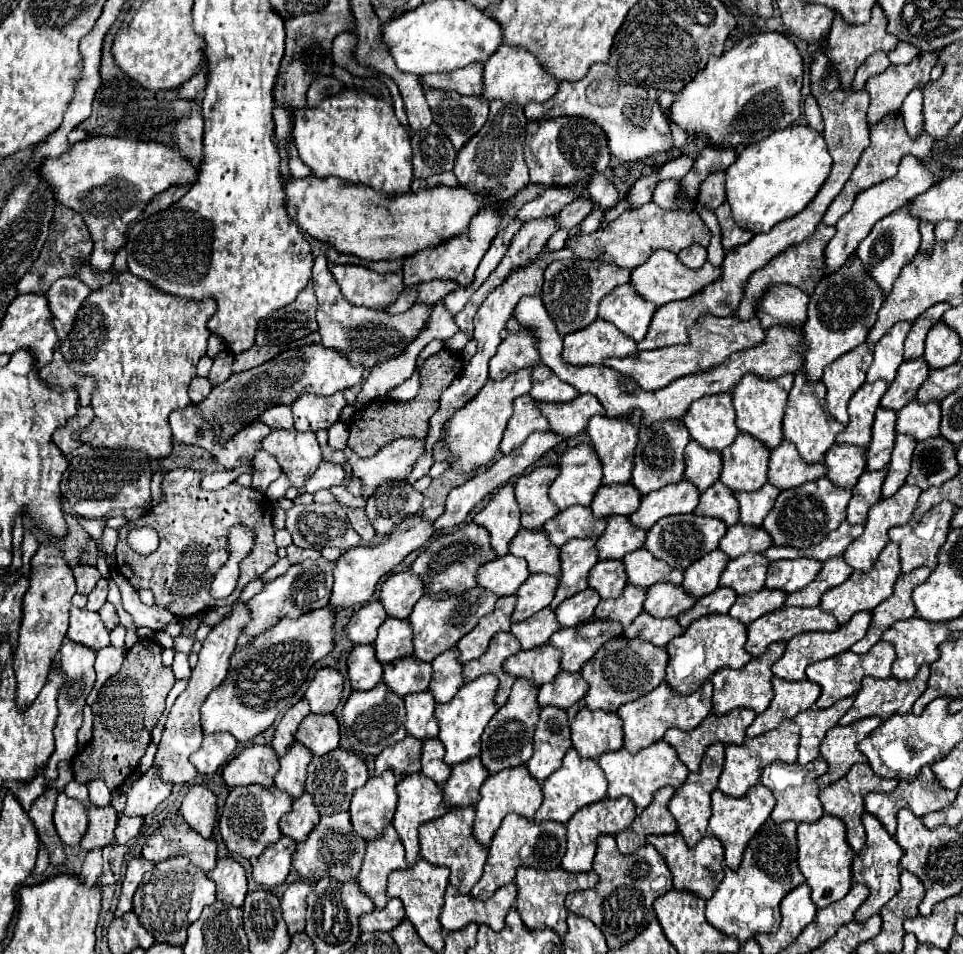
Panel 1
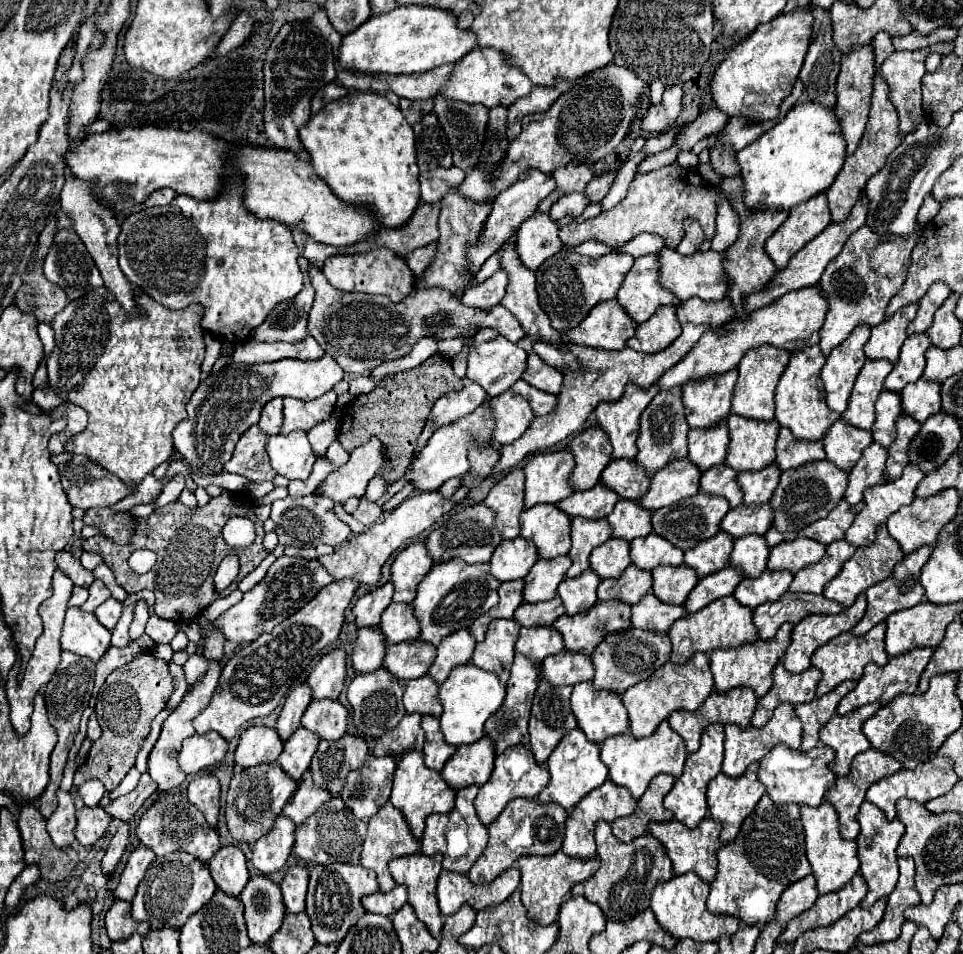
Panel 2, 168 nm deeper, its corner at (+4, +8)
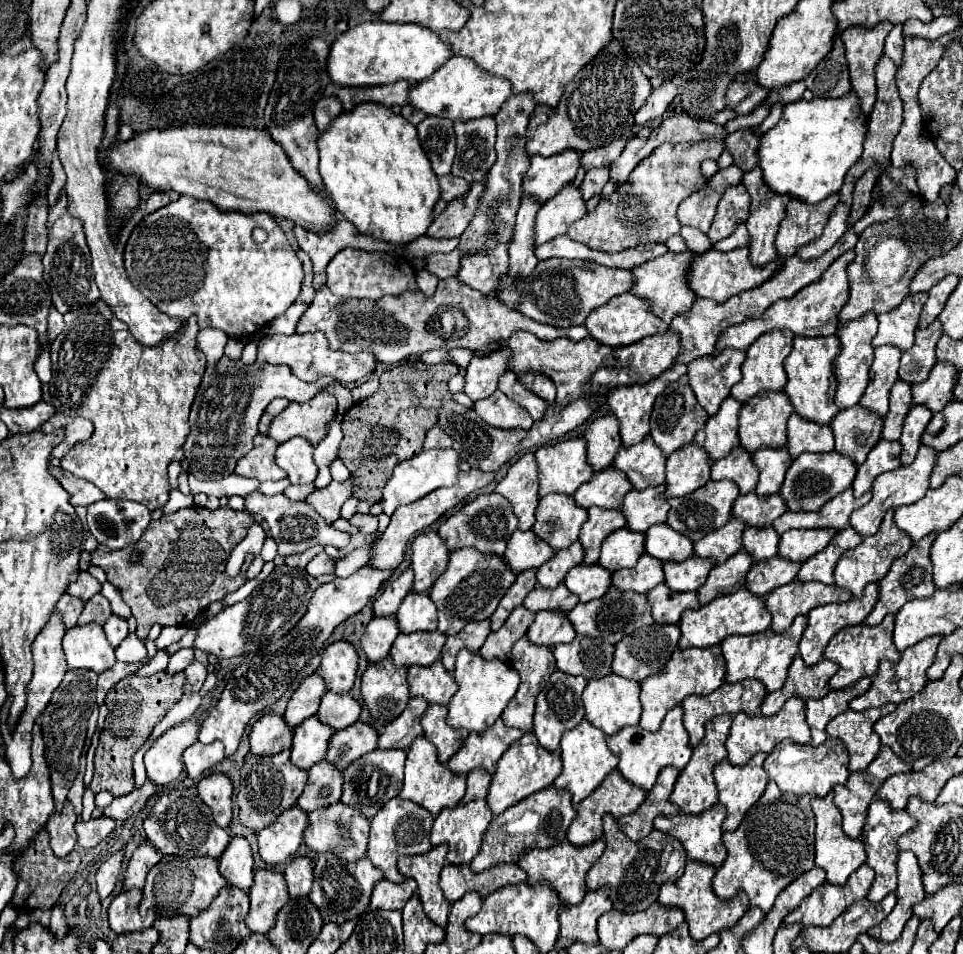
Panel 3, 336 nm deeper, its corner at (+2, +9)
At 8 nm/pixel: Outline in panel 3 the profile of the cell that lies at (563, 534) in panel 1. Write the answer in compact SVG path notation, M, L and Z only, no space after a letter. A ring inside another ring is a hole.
M609 467L605 471L599 471L591 477L591 481L583 483L573 499L579 507L601 507L601 509L619 509L623 503L623 497L627 491L631 491L631 483L621 471L615 471L615 467Z

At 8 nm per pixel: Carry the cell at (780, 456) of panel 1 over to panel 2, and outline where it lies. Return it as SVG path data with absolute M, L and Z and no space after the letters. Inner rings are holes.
M787 428L779 430L775 462L781 470L799 468L813 460L825 460L825 450L821 440L817 440L817 444L809 444L809 440L797 440Z

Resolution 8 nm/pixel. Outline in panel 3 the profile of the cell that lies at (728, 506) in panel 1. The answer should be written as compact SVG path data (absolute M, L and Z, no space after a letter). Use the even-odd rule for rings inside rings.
M735 447L731 455L711 465L711 479L713 481L729 479L739 487L741 495L751 493L755 489L755 467L751 467L751 455Z

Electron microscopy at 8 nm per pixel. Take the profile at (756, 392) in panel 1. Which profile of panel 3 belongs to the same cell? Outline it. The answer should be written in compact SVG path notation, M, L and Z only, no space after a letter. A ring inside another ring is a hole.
M771 331L771 333L761 335L747 349L747 359L745 359L745 363L741 367L743 379L733 385L731 397L737 399L739 403L747 403L751 397L755 397L761 391L781 391L785 387L785 381L787 381L785 369L783 369L783 361L791 353L791 347L793 347L791 331Z

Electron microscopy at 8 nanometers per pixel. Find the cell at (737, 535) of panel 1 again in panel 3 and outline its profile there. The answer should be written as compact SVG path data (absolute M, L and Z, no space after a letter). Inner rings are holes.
M753 491L749 495L739 495L733 505L733 517L741 519L747 527L769 527L777 517L787 511L779 495L759 497Z

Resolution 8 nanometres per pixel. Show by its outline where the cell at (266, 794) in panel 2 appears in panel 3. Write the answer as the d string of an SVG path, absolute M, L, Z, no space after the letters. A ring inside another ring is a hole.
M289 751L271 757L247 755L245 765L241 767L241 787L237 793L239 821L251 831L261 831L263 827L271 825L285 809L297 803L305 783L307 783L307 771L295 767L289 761Z

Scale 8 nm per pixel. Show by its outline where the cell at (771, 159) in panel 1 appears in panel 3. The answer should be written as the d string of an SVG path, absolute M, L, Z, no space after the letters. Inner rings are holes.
M853 93L839 99L801 99L787 105L779 123L761 135L757 149L767 187L777 195L797 197L807 203L823 201L841 189L845 173L859 161L865 131L867 117L861 115L859 99Z

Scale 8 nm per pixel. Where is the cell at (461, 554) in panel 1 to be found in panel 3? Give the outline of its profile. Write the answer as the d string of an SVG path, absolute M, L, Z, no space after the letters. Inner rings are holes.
M497 493L479 495L475 501L463 505L457 513L453 513L445 523L439 525L439 537L447 545L449 551L461 549L461 547L473 547L479 553L491 553L491 555L503 555L507 539L517 529L517 519L511 511L511 505Z

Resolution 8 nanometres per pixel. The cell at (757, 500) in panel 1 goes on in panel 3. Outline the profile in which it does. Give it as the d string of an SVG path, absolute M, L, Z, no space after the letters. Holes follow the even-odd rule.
M787 449L781 451L757 451L753 455L753 463L759 469L759 483L755 487L757 495L773 495L779 491L779 485L785 479L787 469L793 459L787 455Z

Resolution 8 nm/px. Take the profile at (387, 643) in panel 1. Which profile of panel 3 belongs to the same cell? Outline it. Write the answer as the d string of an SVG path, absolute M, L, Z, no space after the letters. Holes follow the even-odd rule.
M409 593L397 611L397 625L401 633L415 631L435 631L435 603L431 603L429 593Z

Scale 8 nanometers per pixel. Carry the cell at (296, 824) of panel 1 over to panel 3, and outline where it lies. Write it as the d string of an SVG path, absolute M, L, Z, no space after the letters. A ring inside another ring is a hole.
M321 761L313 765L309 769L309 779L301 797L297 799L297 805L305 813L311 813L315 809L323 809L337 803L341 797L341 779L341 771L337 771L329 763Z

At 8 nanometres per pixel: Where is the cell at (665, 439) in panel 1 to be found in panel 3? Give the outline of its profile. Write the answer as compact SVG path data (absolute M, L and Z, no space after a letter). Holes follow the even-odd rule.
M683 375L679 381L671 383L657 399L653 405L653 413L651 413L651 437L655 441L655 445L663 451L665 457L669 457L673 451L689 445L695 437L695 433L705 425L707 415L703 415L703 409L699 407L689 383L687 383L687 375Z

